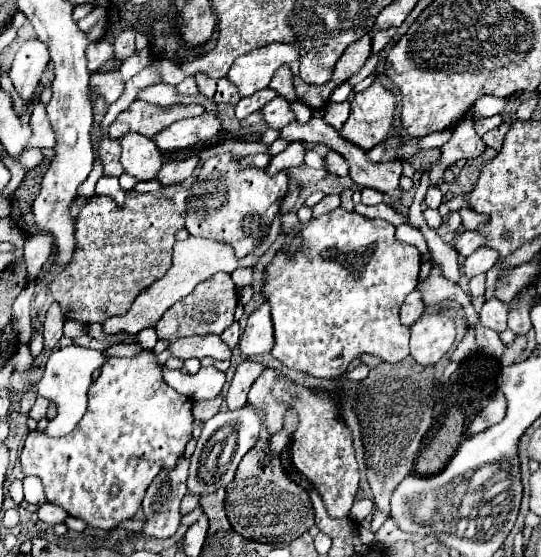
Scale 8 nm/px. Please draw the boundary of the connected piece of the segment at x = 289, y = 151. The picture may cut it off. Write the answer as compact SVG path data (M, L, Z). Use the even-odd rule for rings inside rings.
M289 142L289 146L273 156L271 164L265 168L269 174L277 174L281 170L289 170L293 166L301 166L303 164L303 154L305 154L305 146L303 144L297 144L297 142Z

